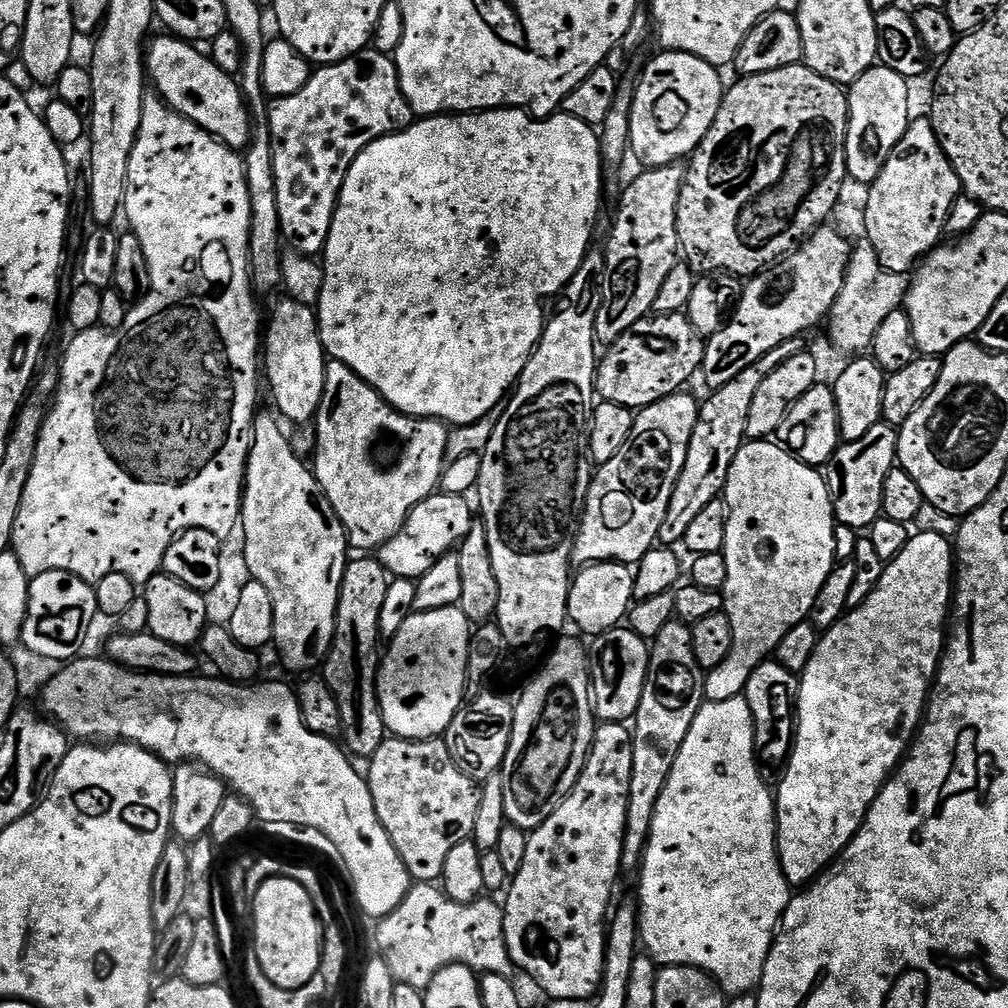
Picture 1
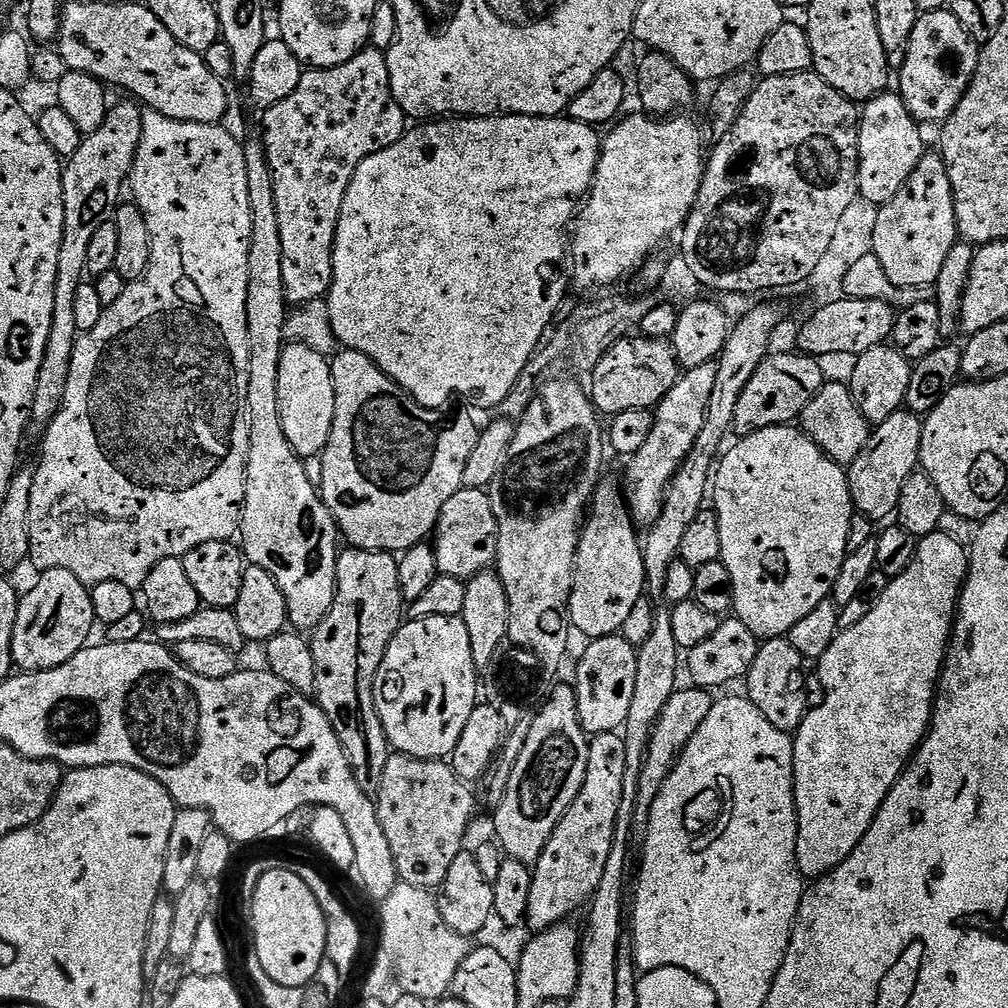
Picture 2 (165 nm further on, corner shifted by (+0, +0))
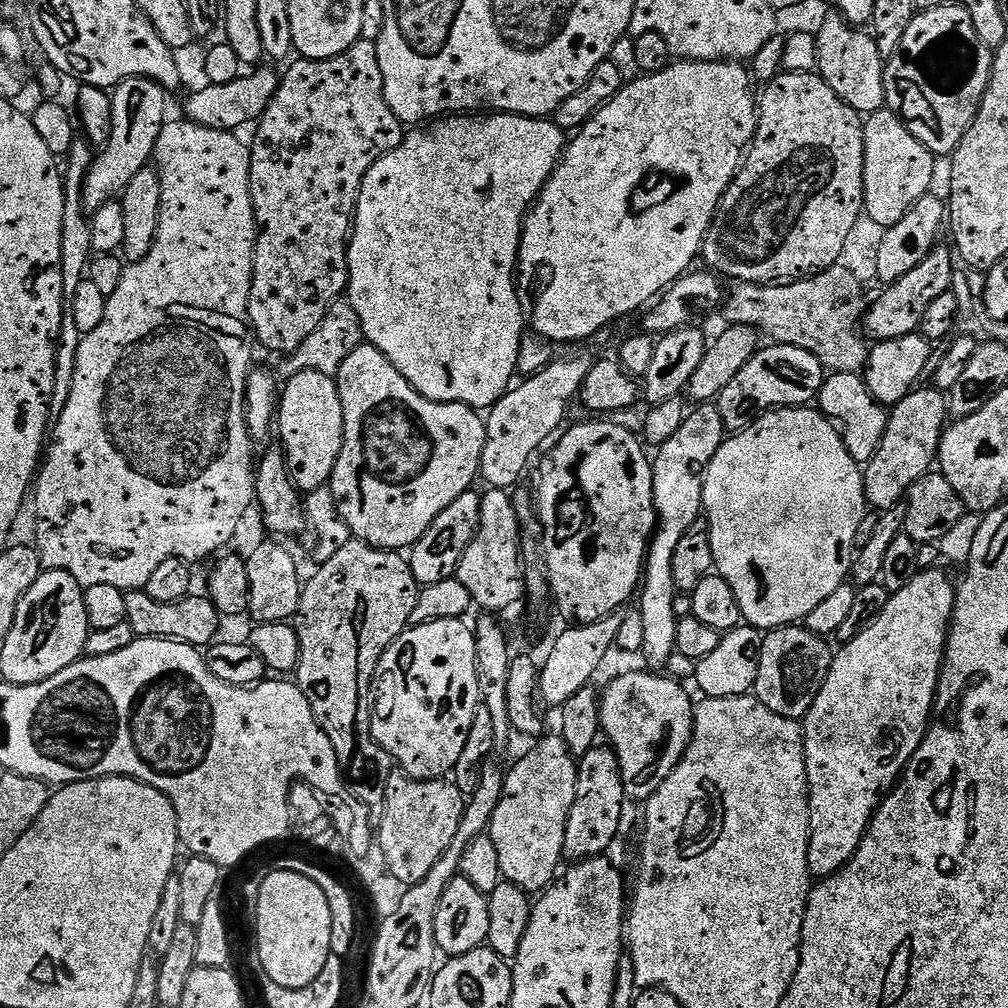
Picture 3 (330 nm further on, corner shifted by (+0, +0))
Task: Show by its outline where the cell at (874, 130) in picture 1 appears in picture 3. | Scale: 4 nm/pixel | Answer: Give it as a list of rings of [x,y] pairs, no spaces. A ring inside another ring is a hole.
[[[881,110],[871,113],[864,120],[864,210],[863,215],[870,217],[878,226],[884,229],[902,222],[914,202],[918,202],[924,196],[933,191],[932,179],[936,176],[937,157],[932,151],[904,125],[904,121],[891,110]]]

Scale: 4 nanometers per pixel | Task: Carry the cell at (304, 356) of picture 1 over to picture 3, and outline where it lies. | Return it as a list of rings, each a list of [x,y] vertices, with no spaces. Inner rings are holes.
[[[306,370],[283,381],[278,396],[278,432],[279,428],[278,440],[284,450],[292,485],[304,494],[327,485],[334,474],[338,454],[342,454],[344,441],[342,398],[335,379]]]

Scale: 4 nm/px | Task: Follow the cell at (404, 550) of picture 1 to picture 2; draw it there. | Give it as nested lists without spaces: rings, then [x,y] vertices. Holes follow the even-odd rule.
[[[460,488],[442,506],[442,514],[434,529],[436,550],[436,571],[441,576],[458,578],[462,581],[473,580],[480,572],[489,571],[496,559],[496,519],[494,506],[483,488]]]

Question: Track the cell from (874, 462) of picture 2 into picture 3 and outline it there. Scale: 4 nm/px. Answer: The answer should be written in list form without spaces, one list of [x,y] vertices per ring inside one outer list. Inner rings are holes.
[[[935,386],[917,387],[909,396],[902,398],[902,402],[891,405],[886,434],[874,458],[863,469],[864,493],[873,509],[901,507],[910,486],[914,486],[914,482],[918,482],[918,478],[937,463],[940,440],[949,420],[948,397]]]

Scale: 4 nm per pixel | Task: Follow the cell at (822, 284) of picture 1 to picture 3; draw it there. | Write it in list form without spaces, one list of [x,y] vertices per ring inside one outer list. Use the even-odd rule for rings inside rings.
[[[709,402],[693,407],[682,427],[655,453],[652,460],[654,482],[654,506],[657,526],[644,558],[642,587],[638,592],[638,611],[642,614],[644,651],[642,659],[652,670],[664,670],[676,656],[676,615],[674,598],[678,594],[674,582],[674,550],[686,530],[701,519],[704,510],[704,474],[708,463],[724,445],[726,429],[715,403]]]

